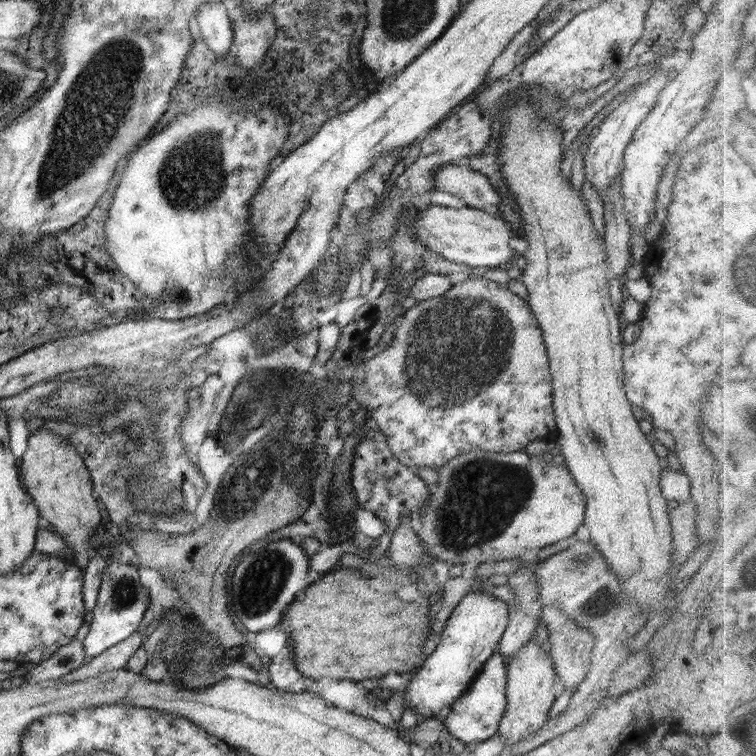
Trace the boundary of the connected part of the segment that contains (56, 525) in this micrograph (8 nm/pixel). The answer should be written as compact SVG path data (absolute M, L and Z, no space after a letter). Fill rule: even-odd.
M38 428L30 435L21 458L22 480L42 521L49 523L51 530L62 536L62 540L73 552L72 562L84 570L90 562L90 538L96 536L98 526L106 524L107 518L98 507L96 498L92 496L93 484L82 456L62 436L46 428Z

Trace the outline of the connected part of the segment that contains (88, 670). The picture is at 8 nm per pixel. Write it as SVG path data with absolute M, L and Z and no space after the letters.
M134 633L122 642L115 644L92 658L88 664L80 665L76 670L72 670L66 676L60 676L62 681L84 680L88 677L96 677L100 673L126 667L130 657L142 646L144 633Z

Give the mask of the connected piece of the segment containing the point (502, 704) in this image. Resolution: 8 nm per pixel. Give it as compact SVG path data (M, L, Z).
M500 652L492 654L490 660L482 666L480 674L472 680L468 690L455 699L450 708L443 714L444 724L448 728L448 732L462 740L465 745L470 742L480 742L488 740L498 732L500 719L504 716L507 706L506 678L507 668L504 656Z

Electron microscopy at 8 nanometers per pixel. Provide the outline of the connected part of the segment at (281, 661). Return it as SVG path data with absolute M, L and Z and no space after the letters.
M286 642L282 651L272 659L268 666L269 680L279 691L288 692L294 682L303 678L294 665L292 650L294 650L292 642Z

